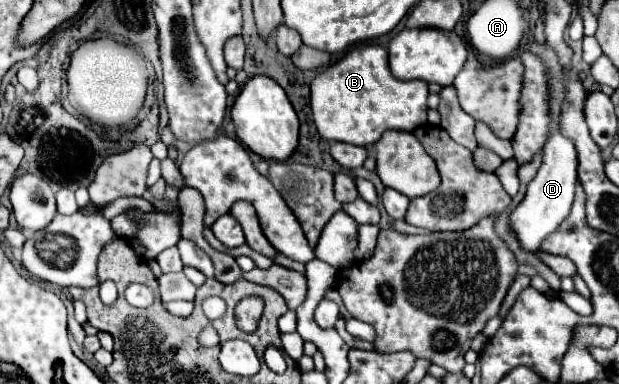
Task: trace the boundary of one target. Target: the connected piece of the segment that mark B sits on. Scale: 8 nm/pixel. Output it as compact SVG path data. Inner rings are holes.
M380 44L354 46L336 64L318 72L312 80L310 106L316 128L324 140L374 144L386 130L412 132L426 124L428 84L422 80L396 80L388 68L388 50Z

